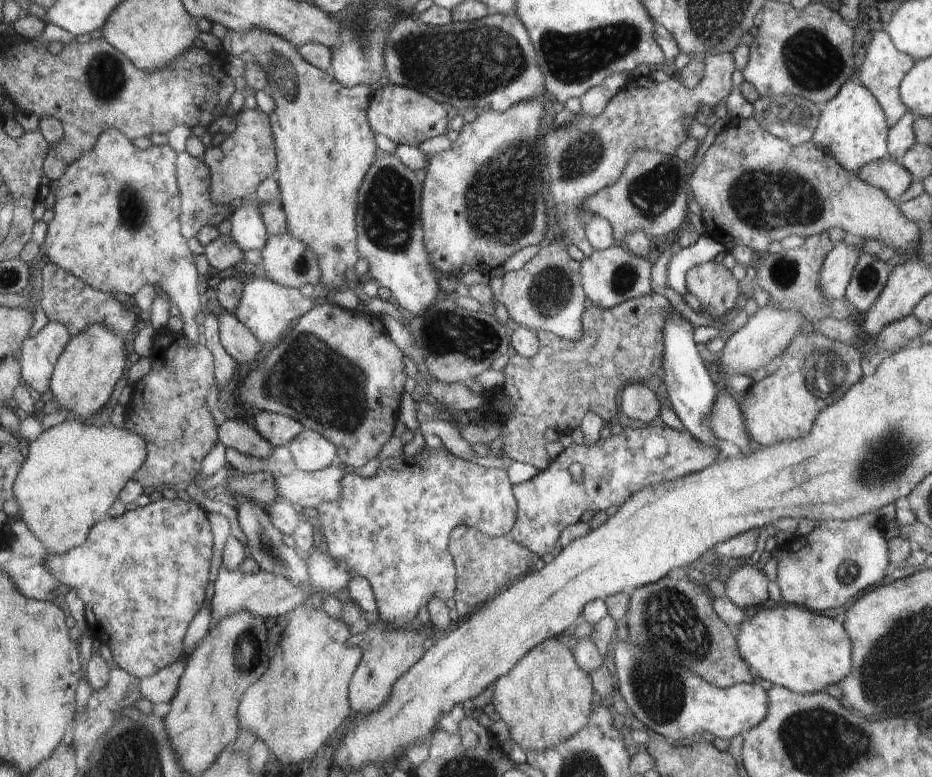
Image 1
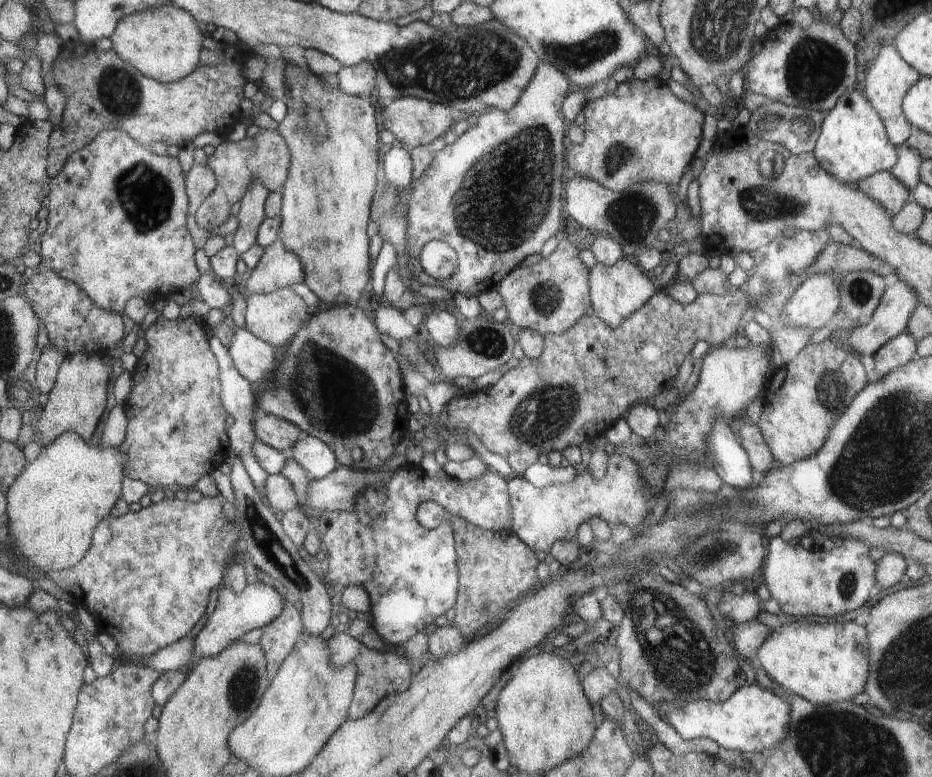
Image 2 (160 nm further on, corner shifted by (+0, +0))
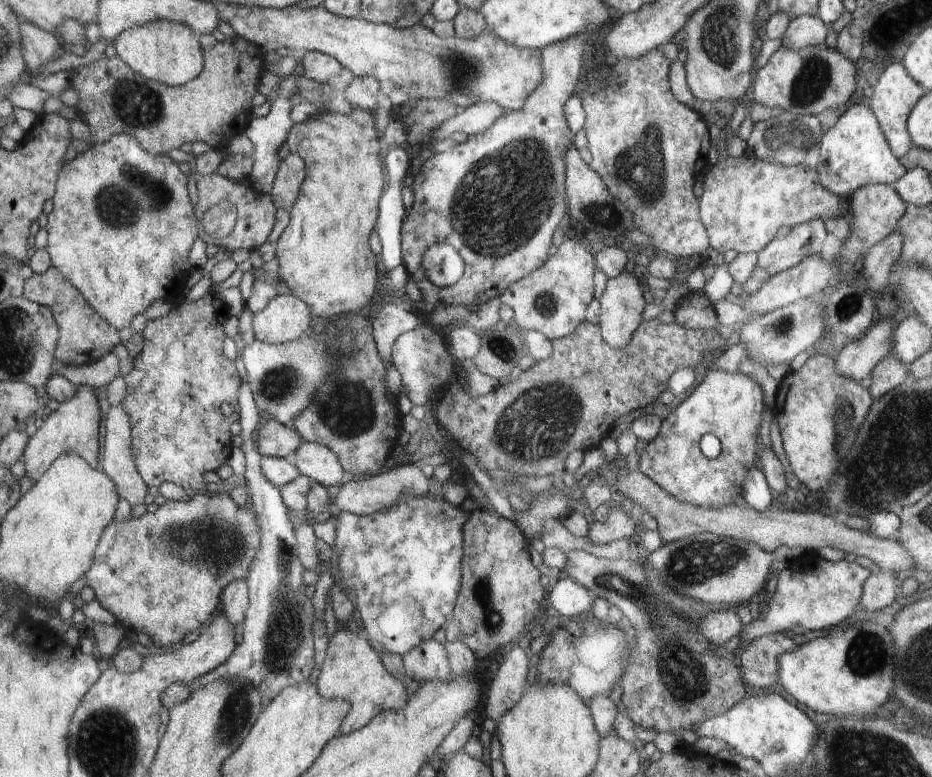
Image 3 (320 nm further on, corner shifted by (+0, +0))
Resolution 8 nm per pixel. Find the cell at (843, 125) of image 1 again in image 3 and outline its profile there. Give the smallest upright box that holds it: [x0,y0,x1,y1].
[817,104,908,199]

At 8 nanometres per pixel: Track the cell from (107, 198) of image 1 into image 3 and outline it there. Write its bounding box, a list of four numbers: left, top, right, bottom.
[46,133,199,329]

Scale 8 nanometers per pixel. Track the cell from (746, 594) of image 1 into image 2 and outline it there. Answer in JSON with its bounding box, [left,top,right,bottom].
[718,590,760,623]

